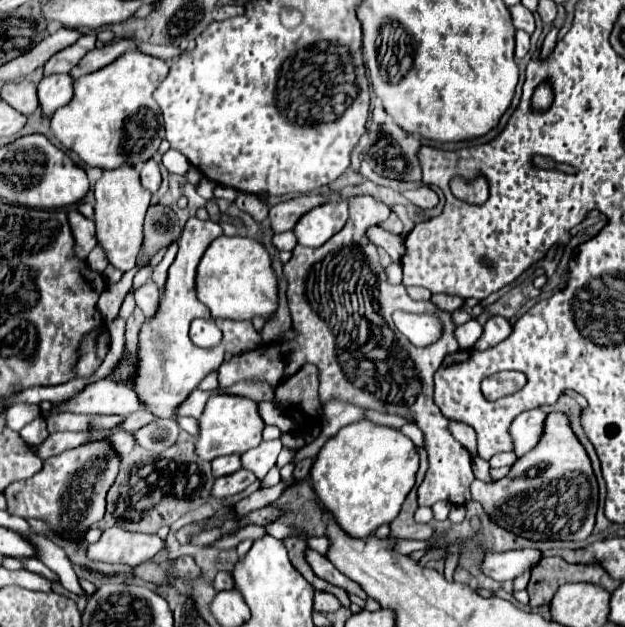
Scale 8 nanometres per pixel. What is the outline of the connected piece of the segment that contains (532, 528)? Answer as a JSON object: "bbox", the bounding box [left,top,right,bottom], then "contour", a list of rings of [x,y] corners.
{"bbox":[471,413,599,541],"contour":[[[549,413],[539,445],[519,457],[507,477],[495,483],[475,479],[471,483],[471,499],[481,503],[497,525],[525,539],[583,541],[595,525],[599,491],[587,451],[573,433],[569,417],[565,413]]]}

